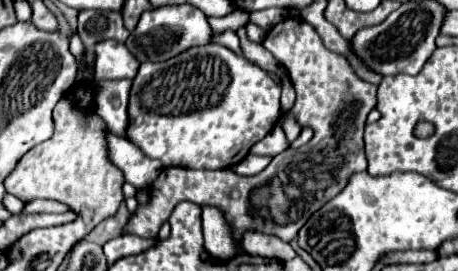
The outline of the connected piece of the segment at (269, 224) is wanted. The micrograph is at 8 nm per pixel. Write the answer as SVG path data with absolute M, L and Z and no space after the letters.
M287 16L273 26L263 40L263 46L287 70L297 92L291 114L301 126L313 128L313 138L299 150L281 152L255 176L239 176L232 169L163 168L149 188L149 202L137 206L121 234L157 238L161 226L169 220L173 206L179 202L193 202L201 208L215 206L223 212L231 226L237 254L245 252L241 242L247 230L273 234L283 242L291 242L297 238L297 232L309 216L343 190L351 174L367 170L363 130L369 112L377 104L377 86L357 78L347 58L327 50L315 28L299 16Z

